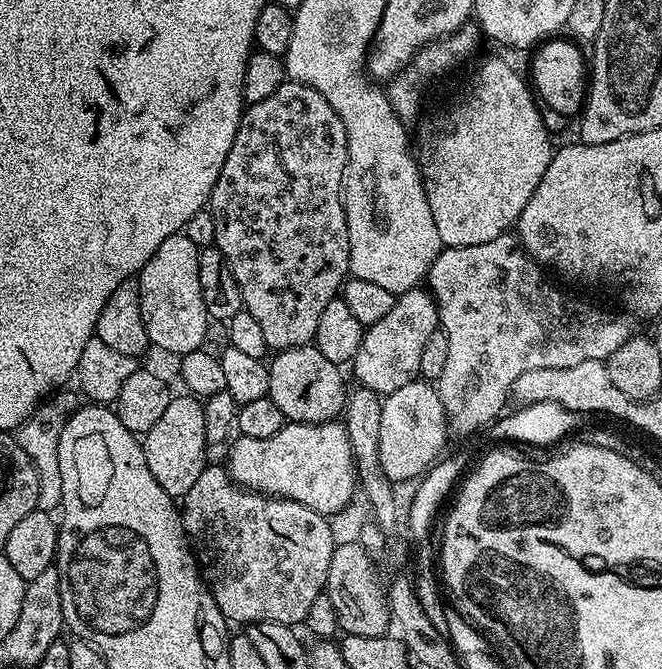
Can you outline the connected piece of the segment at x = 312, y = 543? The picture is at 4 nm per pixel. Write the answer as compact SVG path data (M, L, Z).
M209 463L202 470L202 474L198 474L194 486L190 486L188 493L183 496L182 515L184 517L184 532L188 535L192 551L196 553L196 562L200 566L200 574L204 578L204 583L208 585L218 610L225 620L233 625L247 626L258 622L282 622L283 624L300 626L303 625L306 614L310 614L310 605L314 603L314 598L325 595L328 575L330 574L330 558L334 558L338 537L332 533L332 528L328 525L331 524L329 517L310 510L310 506L302 506L293 500L283 500L280 496L265 496L262 492L252 492L249 488L242 488L235 484L232 477L228 475L228 469L223 463Z

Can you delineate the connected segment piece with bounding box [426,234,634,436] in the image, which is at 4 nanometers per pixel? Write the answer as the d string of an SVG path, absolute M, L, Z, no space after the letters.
M512 234L494 238L494 242L482 242L482 246L444 248L438 254L438 258L434 258L426 277L426 288L427 291L431 292L433 300L436 301L436 307L440 310L439 327L444 331L450 342L450 351L446 354L446 370L442 370L442 374L439 380L435 381L434 387L444 407L449 429L455 435L457 432L460 436L468 436L471 432L478 431L479 428L485 427L484 429L487 429L505 411L504 403L509 403L514 382L518 382L518 378L521 374L526 374L526 370L573 368L578 366L578 362L607 361L608 356L614 354L614 350L618 350L634 334L634 328L632 328L634 320L631 315L615 316L614 313L607 312L604 308L595 308L594 305L587 304L586 301L579 300L576 296L567 296L562 289L555 288L544 275L546 275L545 269L520 247L519 239Z

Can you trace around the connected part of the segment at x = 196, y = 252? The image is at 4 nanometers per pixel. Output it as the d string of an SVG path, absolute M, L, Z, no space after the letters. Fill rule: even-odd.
M179 232L166 238L138 273L142 322L146 322L149 345L169 352L173 358L201 351L208 336L210 321L206 302L202 302L202 282L198 282L200 250L199 243L195 244L188 234Z

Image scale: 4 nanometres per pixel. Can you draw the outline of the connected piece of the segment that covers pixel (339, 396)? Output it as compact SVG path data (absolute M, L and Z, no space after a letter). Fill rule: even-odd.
M312 344L277 351L268 364L270 386L268 397L282 410L285 421L294 424L326 424L344 411L346 389L341 365L330 362Z

